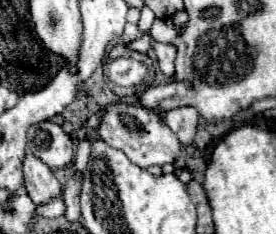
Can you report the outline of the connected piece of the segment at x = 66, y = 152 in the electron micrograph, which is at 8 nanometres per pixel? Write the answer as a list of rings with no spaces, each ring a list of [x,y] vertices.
[[[43,121],[29,129],[27,151],[41,159],[51,169],[61,169],[73,161],[73,141],[57,123]]]

